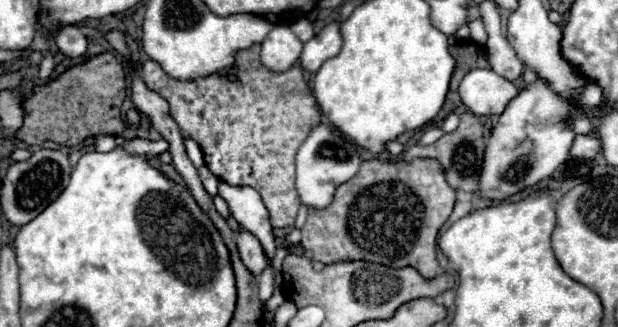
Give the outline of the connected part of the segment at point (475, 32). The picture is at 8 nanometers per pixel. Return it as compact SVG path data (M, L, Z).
M481 18L476 19L468 23L470 29L470 40L475 44L485 45L487 39L482 39L482 20Z

